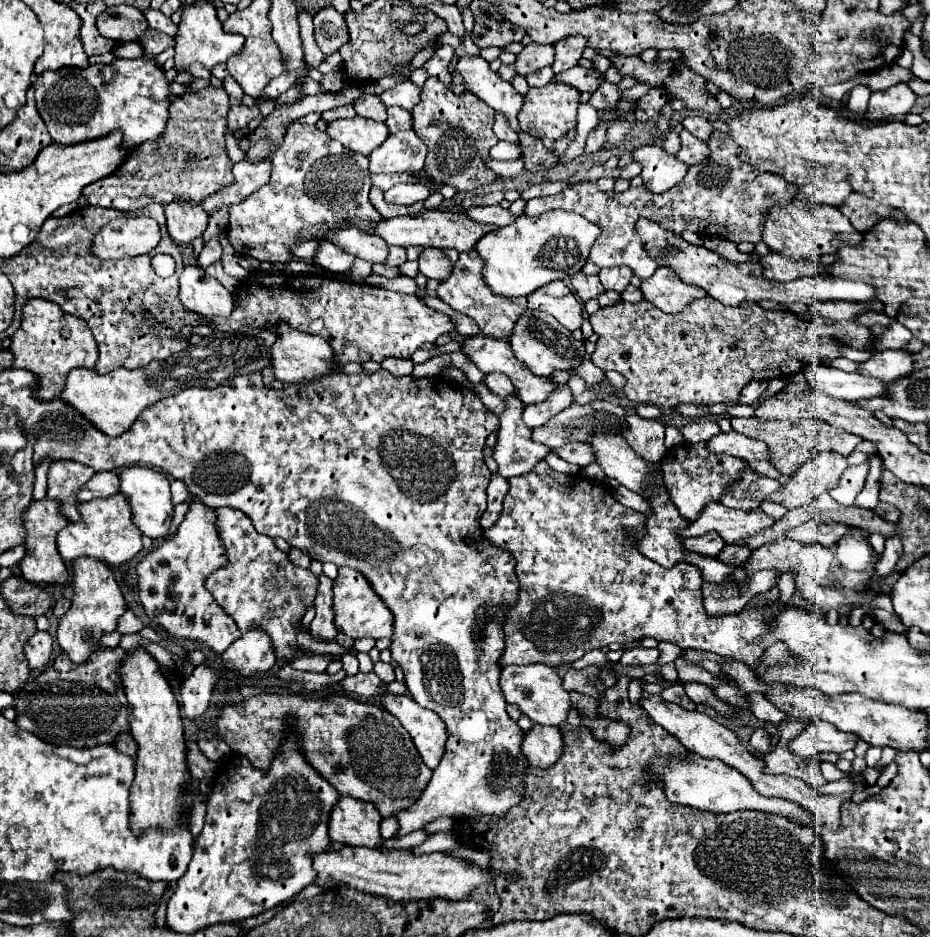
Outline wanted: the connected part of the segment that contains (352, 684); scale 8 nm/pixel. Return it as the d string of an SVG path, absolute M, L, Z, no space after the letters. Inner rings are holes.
M356 673L354 677L346 677L342 681L342 687L348 693L366 695L366 697L374 697L374 695L384 695L386 693L386 683L376 673Z

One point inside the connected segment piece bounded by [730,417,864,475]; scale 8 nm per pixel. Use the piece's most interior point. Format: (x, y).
(792, 442)

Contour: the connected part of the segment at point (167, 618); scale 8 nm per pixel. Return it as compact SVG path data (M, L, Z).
M192 497L188 513L174 539L166 539L138 563L138 589L146 615L176 637L188 637L206 643L216 653L224 653L242 633L230 615L202 587L204 579L228 563L226 547L216 527L216 509Z

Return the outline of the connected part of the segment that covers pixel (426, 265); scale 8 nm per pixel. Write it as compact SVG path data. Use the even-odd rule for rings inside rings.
M424 249L418 257L418 265L422 275L426 275L428 279L438 279L438 281L444 281L452 271L448 257L440 249Z

